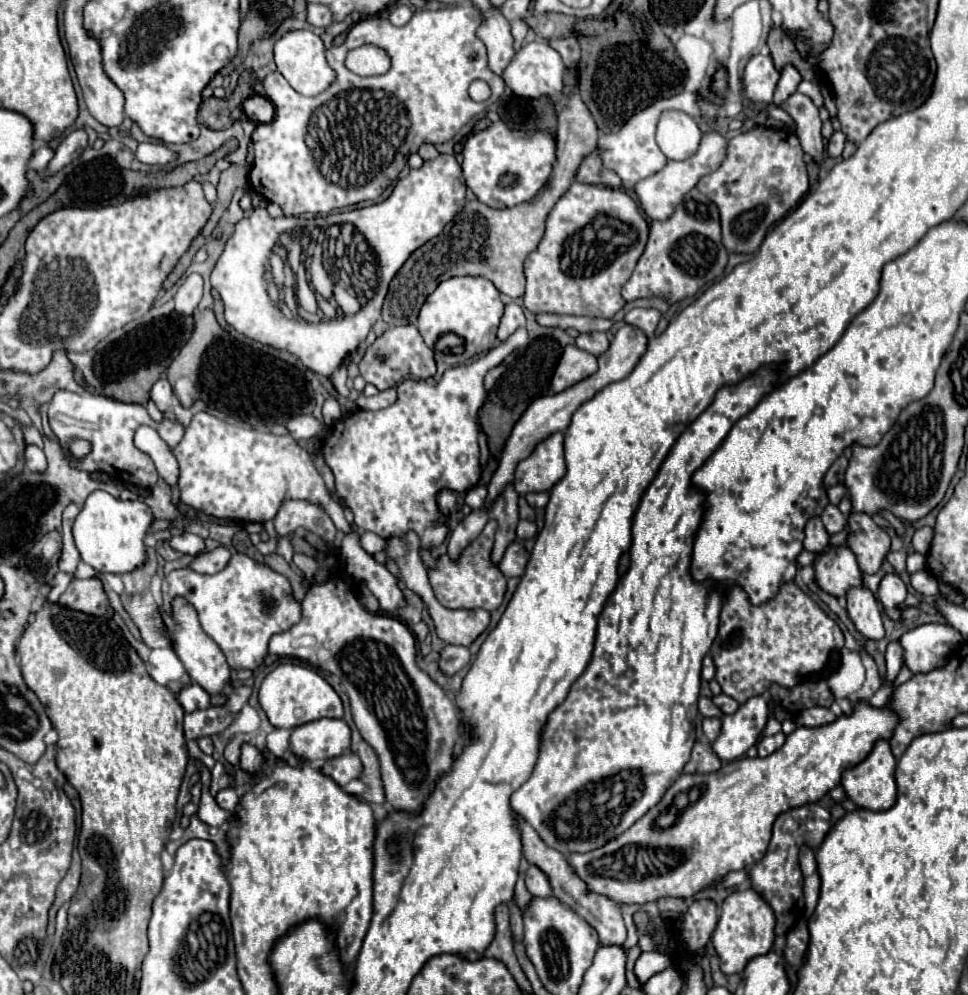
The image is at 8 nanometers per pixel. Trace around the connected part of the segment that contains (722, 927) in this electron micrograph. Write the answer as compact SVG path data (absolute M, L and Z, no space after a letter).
M745 889L745 891L735 891L731 893L721 907L721 917L719 923L713 931L713 947L719 955L721 961L721 971L731 975L731 973L743 973L745 965L759 955L765 955L771 951L773 945L773 933L775 929L775 915L773 909L753 891L753 889Z

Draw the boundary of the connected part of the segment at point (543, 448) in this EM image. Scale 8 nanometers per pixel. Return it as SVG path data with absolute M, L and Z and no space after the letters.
M553 433L535 451L523 459L515 469L515 489L519 495L531 491L551 491L551 487L565 475L563 433Z

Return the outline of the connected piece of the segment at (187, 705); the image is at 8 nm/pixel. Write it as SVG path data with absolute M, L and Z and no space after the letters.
M191 683L189 687L185 687L185 689L177 695L177 701L181 703L181 707L183 707L185 713L193 713L193 711L197 711L197 709L207 709L207 707L211 707L211 703L209 703L209 693L207 693L203 687L199 687L197 683Z

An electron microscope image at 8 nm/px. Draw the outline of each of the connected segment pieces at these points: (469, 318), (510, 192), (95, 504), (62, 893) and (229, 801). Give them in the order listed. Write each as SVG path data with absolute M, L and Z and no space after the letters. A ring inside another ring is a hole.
M451 277L427 297L419 311L419 331L425 343L435 351L435 357L449 365L463 365L475 359L475 355L487 353L495 343L495 333L499 319L503 315L503 301L495 285L483 277ZM445 333L455 333L463 339L463 353L451 353L447 349L439 349L437 341Z
M503 119L495 121L485 131L473 133L463 145L463 179L475 197L493 207L509 209L533 199L547 183L555 163L557 137L549 131L511 129Z
M93 491L73 523L81 559L99 573L129 573L145 563L143 539L153 523L151 509L141 501L121 501L105 491Z
M73 853L71 867L69 867L67 875L61 879L61 883L57 885L57 897L55 897L55 903L53 903L49 913L55 913L65 901L69 901L75 895L77 885L79 885L79 875L81 875L81 859L77 853Z
M227 787L227 789L221 789L217 795L215 795L215 801L221 809L227 809L227 811L235 811L237 805L239 805L239 797L235 793L233 787Z

